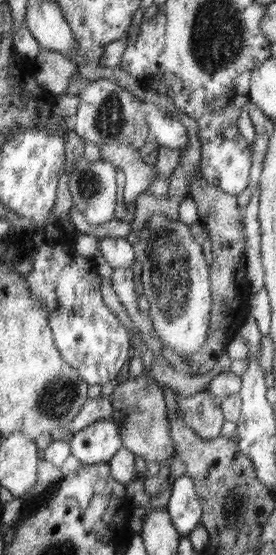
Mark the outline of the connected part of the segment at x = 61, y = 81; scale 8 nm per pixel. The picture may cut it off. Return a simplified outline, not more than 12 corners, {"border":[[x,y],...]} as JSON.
{"border":[[41,49],[36,76],[53,96],[67,94],[75,62]]}

